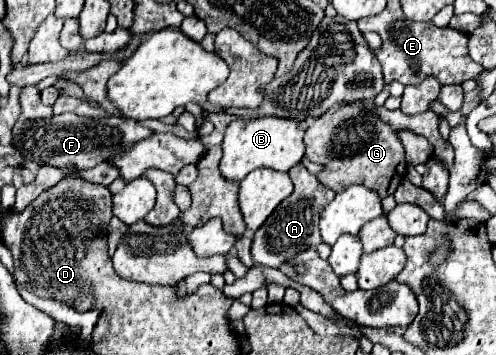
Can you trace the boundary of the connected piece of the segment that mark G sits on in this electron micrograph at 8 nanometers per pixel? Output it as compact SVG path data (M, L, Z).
M346 104L340 108L330 108L320 116L304 136L306 158L310 162L324 164L326 170L318 176L322 184L340 192L352 184L364 184L386 198L398 186L398 176L406 174L406 152L402 140L396 132L388 130L388 124L376 120L372 112L360 108L360 104Z

